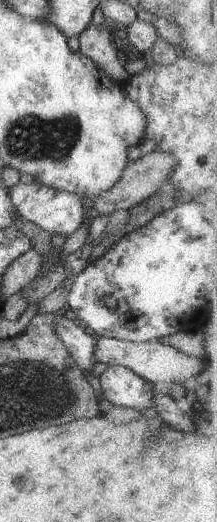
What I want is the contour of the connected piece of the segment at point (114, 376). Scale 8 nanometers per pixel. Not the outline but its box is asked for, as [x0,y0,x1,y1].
[94,365,153,411]

